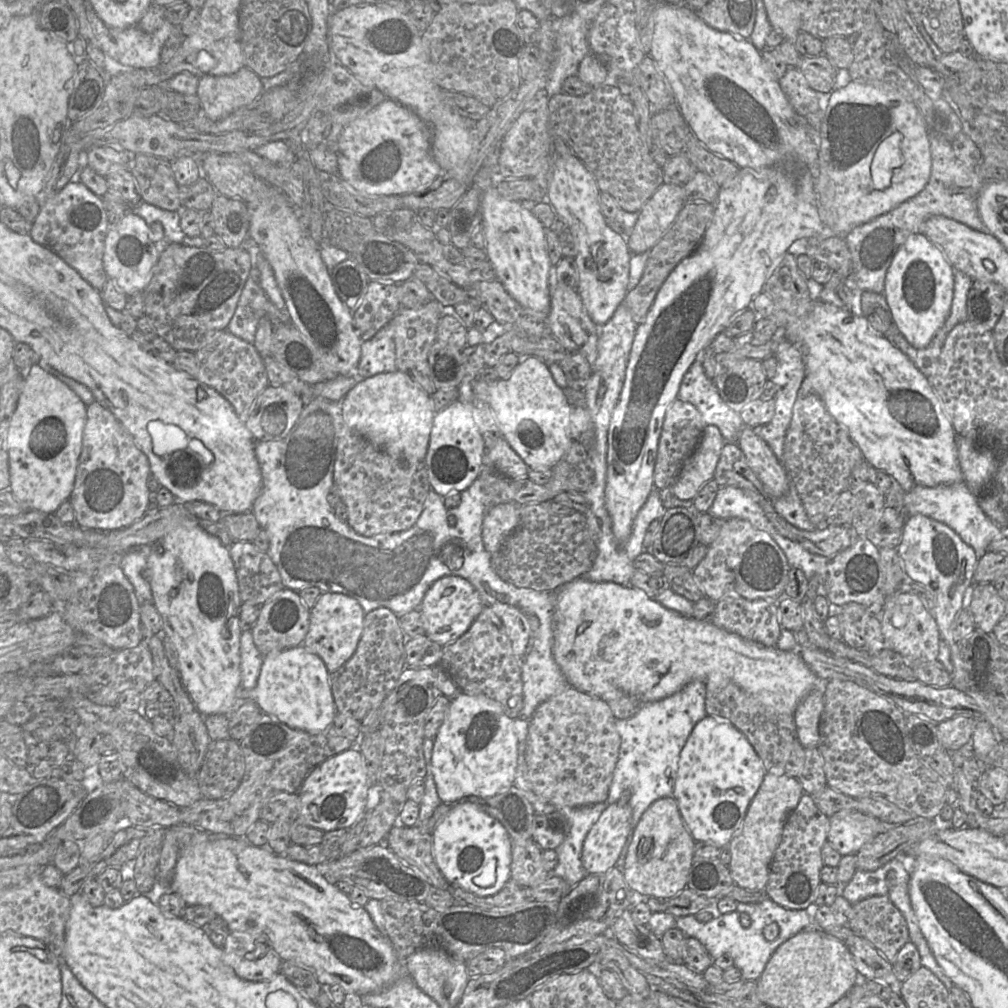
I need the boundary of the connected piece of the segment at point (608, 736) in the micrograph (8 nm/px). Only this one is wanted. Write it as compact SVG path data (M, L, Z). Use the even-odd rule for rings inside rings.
M567 687L541 703L531 718L526 764L534 791L555 807L583 807L606 801L619 758L616 718L601 698Z

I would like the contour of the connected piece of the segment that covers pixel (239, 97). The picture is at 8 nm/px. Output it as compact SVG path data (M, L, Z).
M247 66L227 75L203 75L197 95L205 115L221 120L236 110L250 105L264 92L262 79Z

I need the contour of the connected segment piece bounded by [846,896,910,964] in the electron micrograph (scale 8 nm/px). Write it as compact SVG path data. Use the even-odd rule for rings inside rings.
M873 896L853 904L846 926L855 935L869 941L891 964L895 962L899 950L910 941L905 918L887 896Z

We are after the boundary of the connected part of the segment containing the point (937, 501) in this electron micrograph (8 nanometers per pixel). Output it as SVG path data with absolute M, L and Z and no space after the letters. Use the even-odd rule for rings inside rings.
M964 481L951 485L935 487L914 486L905 491L899 512L906 520L909 516L922 514L944 523L950 527L968 546L974 549L980 557L989 547L989 544L999 535L1002 528L998 527L983 512L975 496Z

